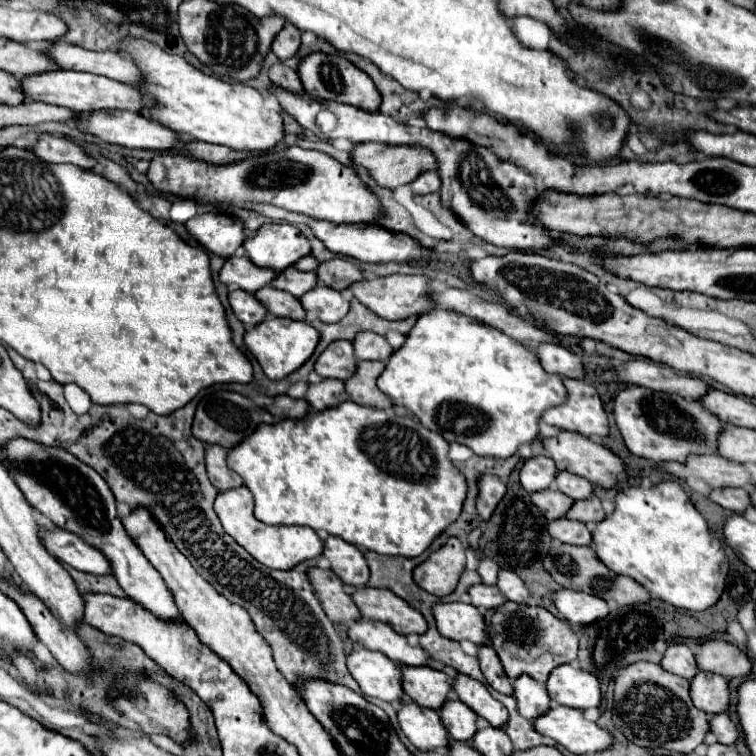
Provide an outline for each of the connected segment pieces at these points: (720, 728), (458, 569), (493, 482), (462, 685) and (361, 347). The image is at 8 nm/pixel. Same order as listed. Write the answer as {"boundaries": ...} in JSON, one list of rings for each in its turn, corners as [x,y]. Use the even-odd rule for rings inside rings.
{"boundaries":[[[[727,713],[711,717],[711,731],[717,735],[717,741],[723,745],[733,745],[739,739],[739,731]]],[[[451,537],[447,545],[431,553],[431,557],[413,571],[413,579],[427,593],[445,597],[453,591],[453,587],[457,587],[463,569],[465,569],[465,549],[457,539]]],[[[493,475],[481,477],[479,497],[477,497],[477,513],[481,515],[483,521],[489,521],[489,517],[493,515],[493,509],[497,507],[497,503],[505,495],[505,491],[507,491],[507,487],[499,477],[493,477]]],[[[457,675],[453,689],[459,695],[459,699],[465,705],[469,705],[479,717],[487,719],[489,725],[493,725],[497,729],[507,725],[507,721],[509,721],[507,709],[491,697],[491,693],[487,691],[487,687],[483,683],[479,683],[467,675]]],[[[371,331],[357,333],[353,347],[359,361],[387,361],[393,355],[393,347],[387,343],[387,339]]]]}

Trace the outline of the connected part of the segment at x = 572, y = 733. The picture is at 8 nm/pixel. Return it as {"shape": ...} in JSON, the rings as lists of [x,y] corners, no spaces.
{"shape":[[[555,707],[533,721],[535,729],[575,755],[599,753],[611,749],[613,735],[593,721],[587,721],[583,711],[573,707]]]}

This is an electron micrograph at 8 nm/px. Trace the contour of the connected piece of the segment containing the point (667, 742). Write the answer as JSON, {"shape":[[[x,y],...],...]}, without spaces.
{"shape":[[[647,661],[633,663],[617,675],[613,723],[631,743],[639,747],[661,747],[683,755],[701,745],[709,733],[707,713],[697,709],[689,697],[689,681],[665,671],[657,663]]]}

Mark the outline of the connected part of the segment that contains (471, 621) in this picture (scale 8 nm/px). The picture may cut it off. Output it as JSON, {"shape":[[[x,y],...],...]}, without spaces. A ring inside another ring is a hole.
{"shape":[[[437,603],[433,607],[437,629],[441,635],[453,641],[473,641],[475,645],[487,645],[487,625],[483,613],[469,603]]]}

